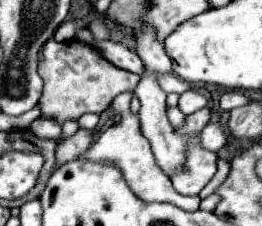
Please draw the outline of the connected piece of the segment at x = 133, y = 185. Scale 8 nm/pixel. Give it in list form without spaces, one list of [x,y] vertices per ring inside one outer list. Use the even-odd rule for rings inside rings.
[[[123,92],[119,94],[111,108],[115,112],[121,114],[121,120],[117,124],[113,124],[111,128],[107,128],[99,138],[97,142],[91,144],[91,148],[87,148],[79,160],[91,160],[91,162],[109,162],[113,164],[115,168],[121,168],[121,174],[127,182],[127,186],[131,188],[131,192],[141,198],[143,202],[163,202],[163,200],[171,200],[175,206],[183,208],[183,210],[197,210],[199,208],[199,196],[195,196],[195,202],[191,202],[189,196],[183,196],[183,194],[177,194],[177,190],[173,188],[172,182],[167,177],[161,168],[157,166],[155,162],[155,156],[151,152],[151,144],[147,142],[147,138],[141,134],[139,130],[139,118],[135,114],[131,114],[129,110],[129,102],[135,94],[133,92]]]

